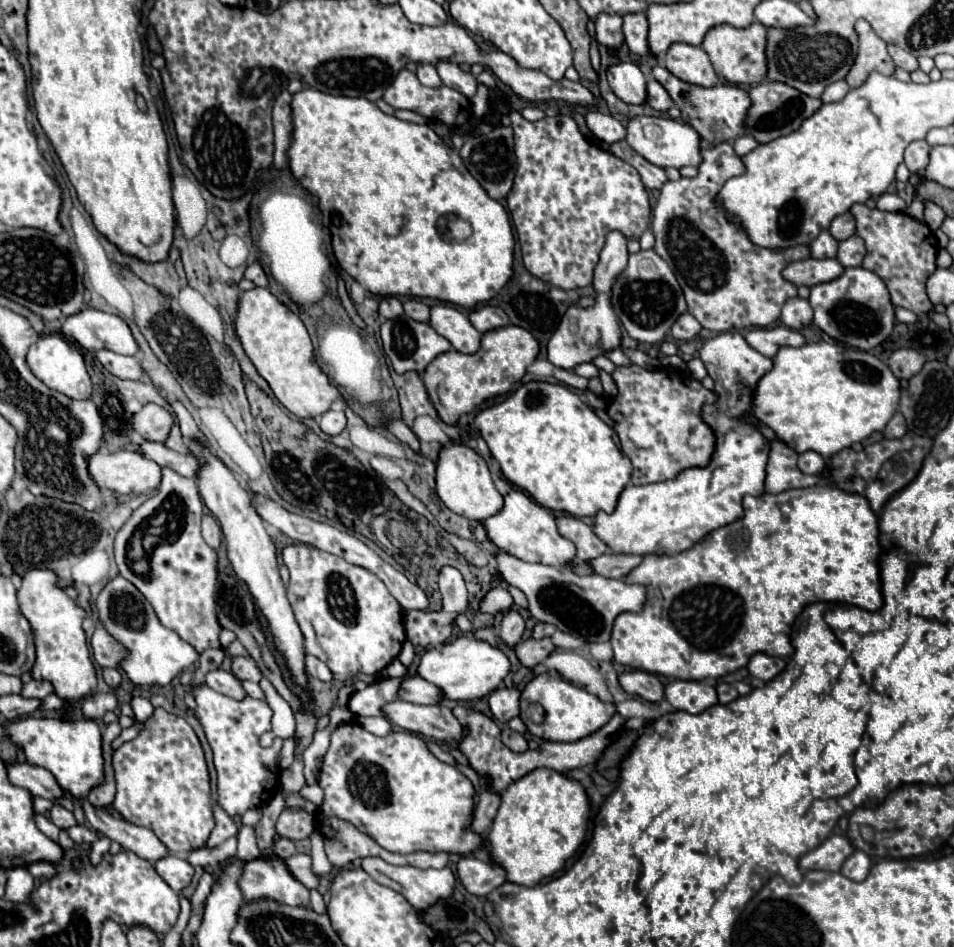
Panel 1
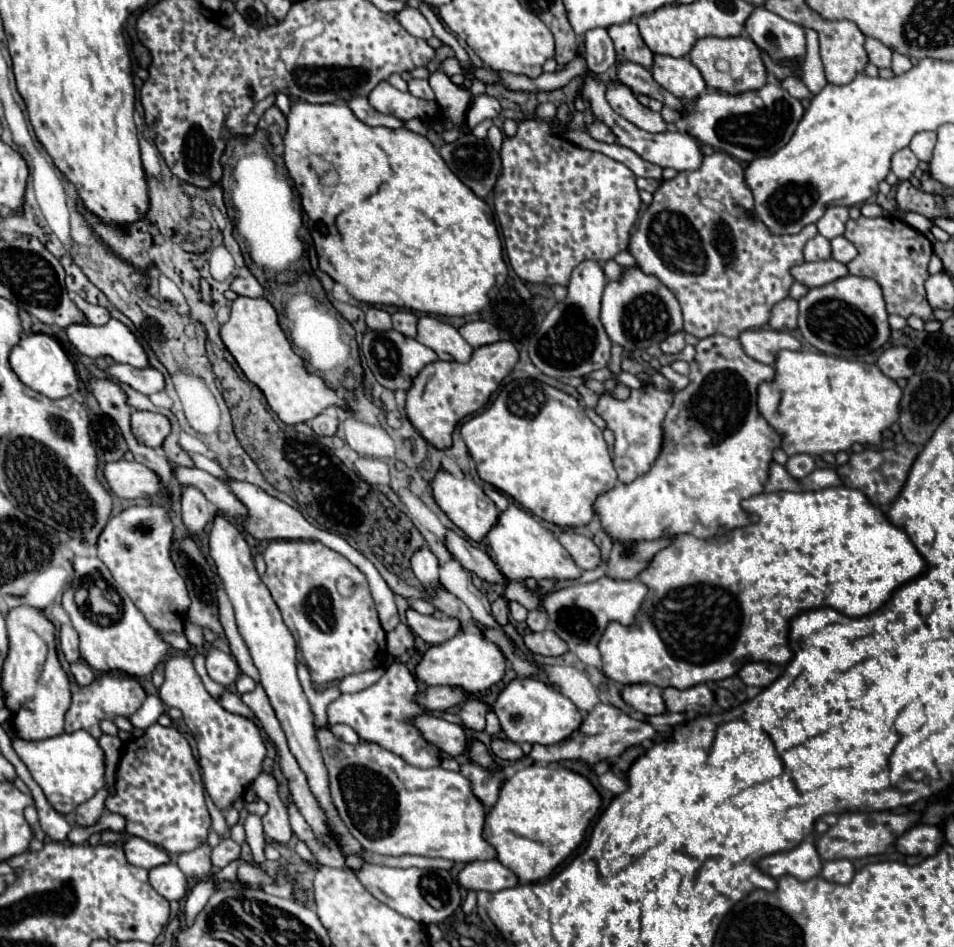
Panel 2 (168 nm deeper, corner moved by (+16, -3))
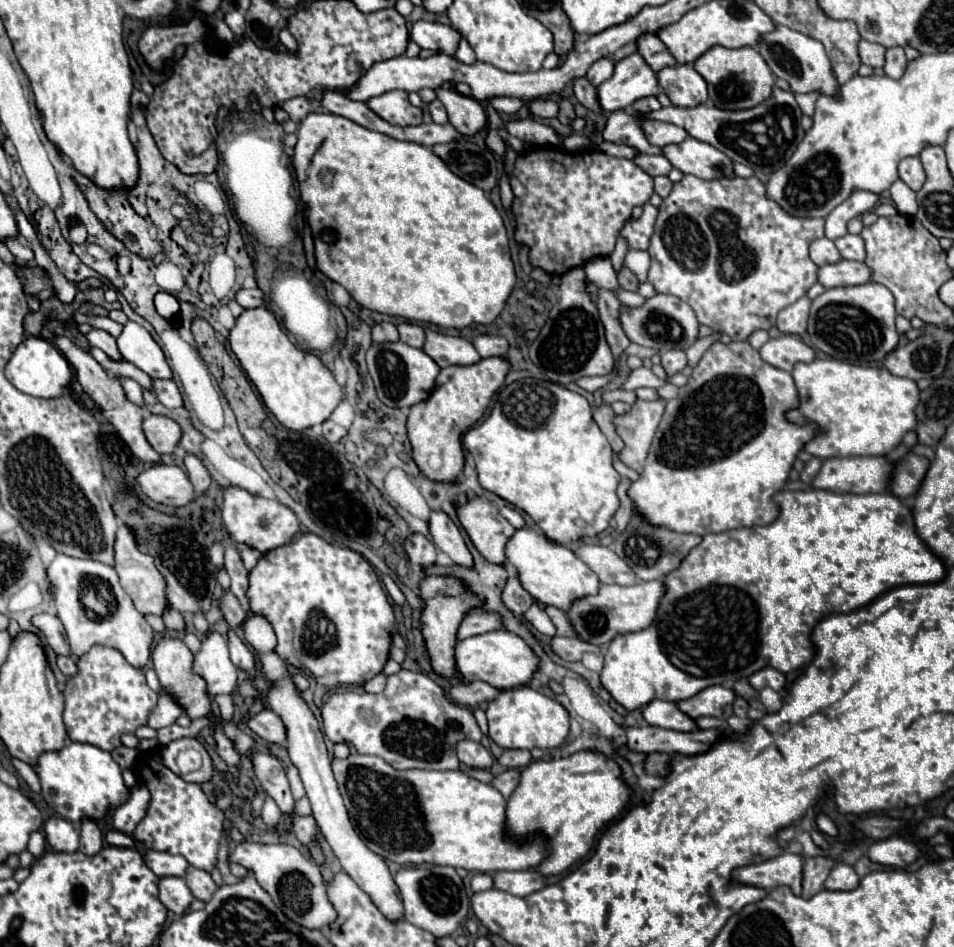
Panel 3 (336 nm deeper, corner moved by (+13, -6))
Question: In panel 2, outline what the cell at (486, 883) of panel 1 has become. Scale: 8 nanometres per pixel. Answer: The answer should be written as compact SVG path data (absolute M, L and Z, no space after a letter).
M474 861L468 863L460 875L458 875L460 885L466 889L476 889L476 891L500 891L500 889L510 889L518 885L518 877L514 871L504 867L500 861Z

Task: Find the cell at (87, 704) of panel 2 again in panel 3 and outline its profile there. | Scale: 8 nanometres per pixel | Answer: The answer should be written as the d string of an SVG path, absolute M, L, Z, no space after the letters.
M95 646L91 648L91 652L87 652L87 656L81 656L77 664L79 674L69 678L63 692L63 722L67 726L67 734L73 742L89 742L97 748L111 752L113 748L121 746L121 734L135 732L135 728L147 722L147 712L155 708L159 694L147 686L143 670L127 664L121 652L113 648Z

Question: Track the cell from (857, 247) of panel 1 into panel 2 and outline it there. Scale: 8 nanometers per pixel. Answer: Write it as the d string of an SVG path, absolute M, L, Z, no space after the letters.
M832 247L832 259L836 259L836 261L840 261L840 263L850 263L854 257L856 257L856 249L836 249L836 247Z

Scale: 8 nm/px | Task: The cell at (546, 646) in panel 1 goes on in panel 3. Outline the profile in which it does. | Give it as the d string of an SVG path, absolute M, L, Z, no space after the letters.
M553 636L551 650L567 662L579 660L583 652L599 652L599 648L595 648L593 644L583 644L583 640L573 636Z

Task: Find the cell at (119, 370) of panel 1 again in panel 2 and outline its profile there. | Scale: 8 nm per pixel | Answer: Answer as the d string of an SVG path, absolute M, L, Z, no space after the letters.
M112 365L106 369L106 373L110 377L114 377L120 383L126 383L130 387L134 387L136 391L144 393L144 395L152 395L158 391L164 391L164 375L158 369L136 369L132 365Z

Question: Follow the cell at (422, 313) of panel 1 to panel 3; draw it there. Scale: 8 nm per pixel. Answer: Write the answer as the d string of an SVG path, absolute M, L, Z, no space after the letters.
M403 322L397 326L399 328L399 336L405 344L411 344L415 348L421 348L423 346L423 340L425 340L425 334L423 334L423 328L419 324L411 324L411 322Z

